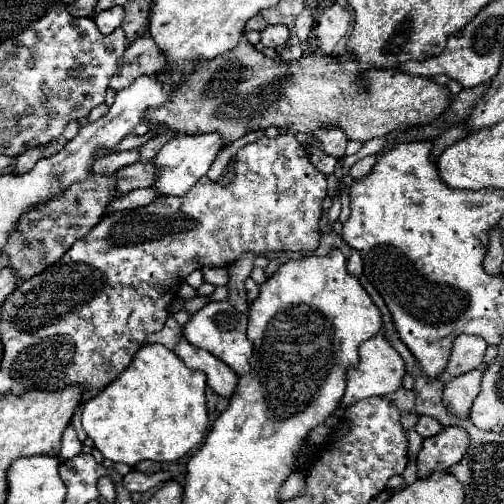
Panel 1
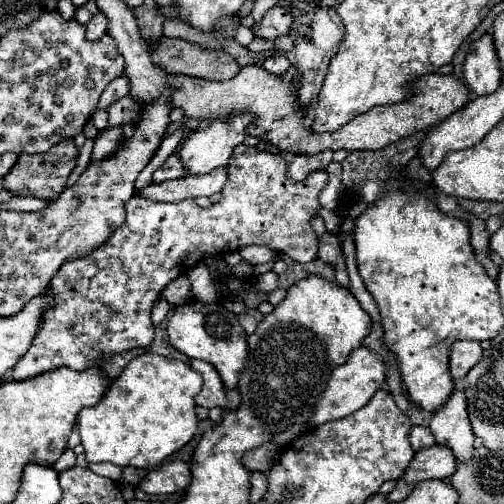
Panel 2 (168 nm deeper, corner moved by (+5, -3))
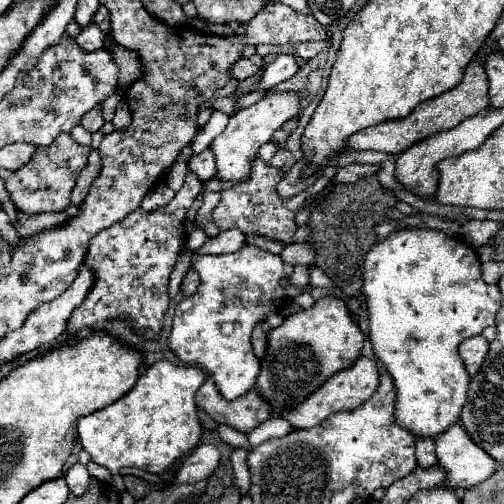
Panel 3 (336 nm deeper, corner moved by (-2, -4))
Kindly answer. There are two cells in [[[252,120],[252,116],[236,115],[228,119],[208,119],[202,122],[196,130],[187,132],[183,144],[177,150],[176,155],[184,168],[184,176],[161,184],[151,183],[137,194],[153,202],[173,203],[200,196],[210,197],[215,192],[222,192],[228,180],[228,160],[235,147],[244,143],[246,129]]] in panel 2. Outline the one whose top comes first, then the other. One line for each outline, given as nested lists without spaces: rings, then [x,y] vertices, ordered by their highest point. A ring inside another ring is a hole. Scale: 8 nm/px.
[[[236,115],[228,119],[208,119],[202,122],[196,130],[187,132],[183,144],[176,153],[184,168],[184,175],[196,176],[208,174],[215,168],[227,168],[228,160],[235,147],[244,143],[246,129],[252,120],[254,120],[253,117],[248,115]]]
[[[220,167],[208,174],[184,175],[181,178],[161,182],[161,184],[151,183],[137,194],[153,202],[173,203],[200,196],[210,197],[215,192],[222,192],[227,180],[228,169]]]

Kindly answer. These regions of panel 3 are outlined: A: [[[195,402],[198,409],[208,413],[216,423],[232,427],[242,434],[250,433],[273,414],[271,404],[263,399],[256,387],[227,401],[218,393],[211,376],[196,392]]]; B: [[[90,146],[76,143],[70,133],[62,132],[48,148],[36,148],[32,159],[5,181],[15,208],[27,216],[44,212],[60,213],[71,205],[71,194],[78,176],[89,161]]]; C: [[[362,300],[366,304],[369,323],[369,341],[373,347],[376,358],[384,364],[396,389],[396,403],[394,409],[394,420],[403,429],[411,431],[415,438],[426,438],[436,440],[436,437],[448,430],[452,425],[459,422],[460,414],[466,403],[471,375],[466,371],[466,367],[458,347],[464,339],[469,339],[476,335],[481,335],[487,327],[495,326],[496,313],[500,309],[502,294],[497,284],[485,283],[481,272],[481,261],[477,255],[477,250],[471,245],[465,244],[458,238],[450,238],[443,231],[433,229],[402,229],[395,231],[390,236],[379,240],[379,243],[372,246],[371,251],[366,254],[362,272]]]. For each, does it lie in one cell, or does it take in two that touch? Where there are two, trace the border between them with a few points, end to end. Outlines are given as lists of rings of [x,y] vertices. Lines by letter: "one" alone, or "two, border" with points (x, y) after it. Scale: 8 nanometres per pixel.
A: one
B: one
C: one

